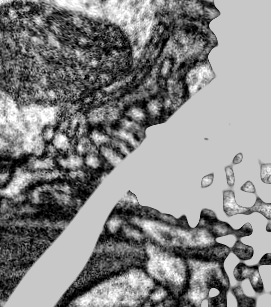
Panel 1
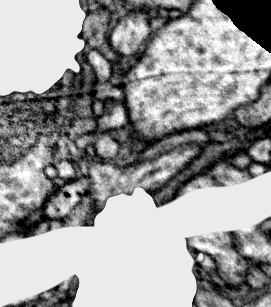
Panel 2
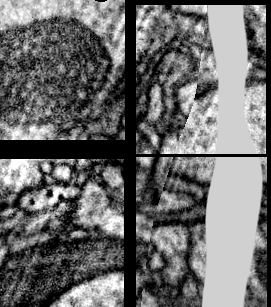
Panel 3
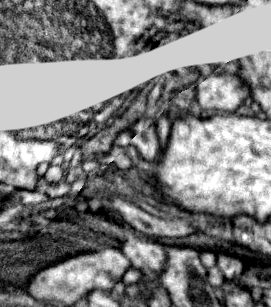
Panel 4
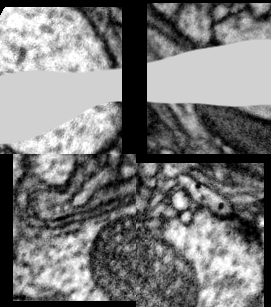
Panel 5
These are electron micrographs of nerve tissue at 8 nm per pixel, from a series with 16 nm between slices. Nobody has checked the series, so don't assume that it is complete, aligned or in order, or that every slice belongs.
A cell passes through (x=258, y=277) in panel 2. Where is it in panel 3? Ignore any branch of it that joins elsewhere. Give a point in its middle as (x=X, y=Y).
(x=190, y=289)

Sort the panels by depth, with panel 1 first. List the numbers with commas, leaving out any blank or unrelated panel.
1, 4, 5, 3, 2

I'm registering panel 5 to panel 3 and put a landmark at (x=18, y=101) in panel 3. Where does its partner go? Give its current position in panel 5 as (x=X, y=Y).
(x=171, y=278)

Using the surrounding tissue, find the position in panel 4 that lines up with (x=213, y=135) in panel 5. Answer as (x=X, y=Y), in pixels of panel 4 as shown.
(x=101, y=208)

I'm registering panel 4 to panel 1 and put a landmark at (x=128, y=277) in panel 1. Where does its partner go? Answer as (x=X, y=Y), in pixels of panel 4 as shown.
(x=104, y=256)

